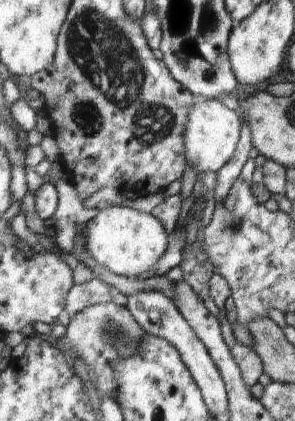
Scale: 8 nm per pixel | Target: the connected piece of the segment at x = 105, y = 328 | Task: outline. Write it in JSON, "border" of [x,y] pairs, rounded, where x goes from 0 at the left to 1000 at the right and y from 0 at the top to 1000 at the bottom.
{"border":[[[376,717],[332,720],[264,746],[241,751],[241,765],[220,779],[220,803],[241,812],[254,841],[295,874],[322,884],[329,926],[349,945],[386,945],[397,912],[383,903],[383,869],[414,848],[447,846],[475,827],[475,810],[492,803],[478,774],[451,758],[427,729]]]}

